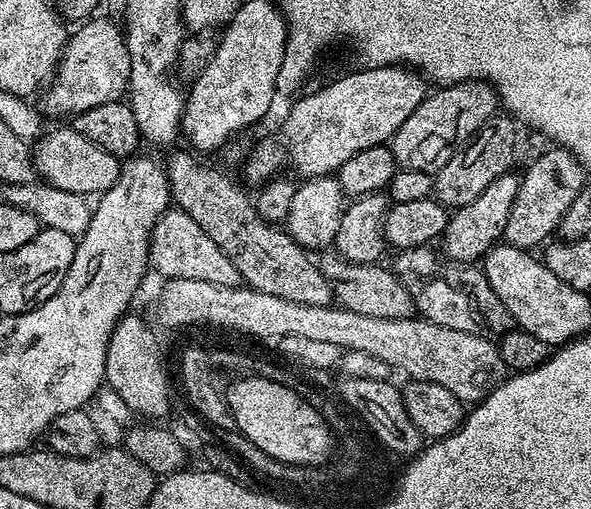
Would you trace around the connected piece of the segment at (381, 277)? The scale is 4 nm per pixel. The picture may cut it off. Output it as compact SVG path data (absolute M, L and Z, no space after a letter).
M338 255L330 256L324 261L320 260L318 267L331 284L334 300L342 308L357 311L357 315L369 315L372 319L405 319L415 313L415 304L409 291L405 291L405 287L390 268L382 269L382 264L379 263L362 265Z

